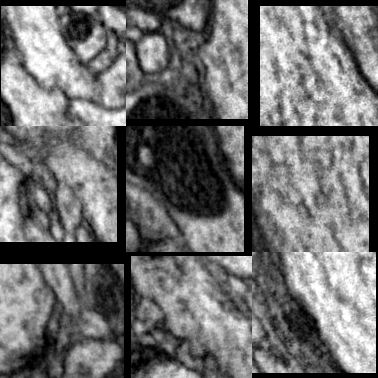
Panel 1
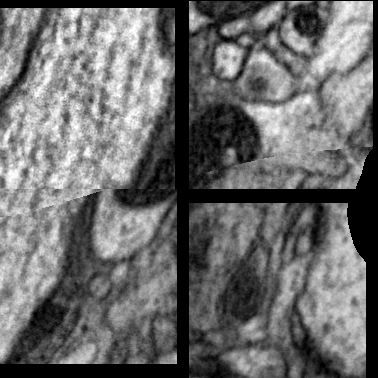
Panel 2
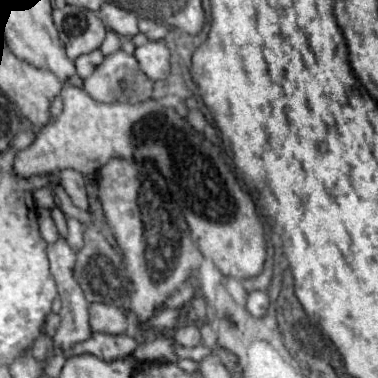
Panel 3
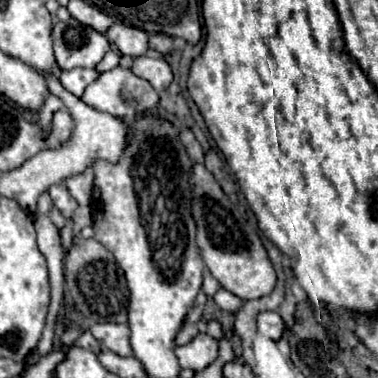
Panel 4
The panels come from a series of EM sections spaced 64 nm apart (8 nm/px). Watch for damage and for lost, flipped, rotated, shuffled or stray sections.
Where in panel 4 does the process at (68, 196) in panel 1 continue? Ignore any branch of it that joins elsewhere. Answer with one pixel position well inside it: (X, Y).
(81, 187)

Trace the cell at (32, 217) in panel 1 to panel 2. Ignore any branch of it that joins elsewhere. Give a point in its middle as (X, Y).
(290, 281)

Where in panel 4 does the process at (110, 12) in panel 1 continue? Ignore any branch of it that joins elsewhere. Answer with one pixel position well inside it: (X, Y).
(132, 41)

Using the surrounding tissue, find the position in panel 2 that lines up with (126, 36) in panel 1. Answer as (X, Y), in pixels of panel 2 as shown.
(254, 43)

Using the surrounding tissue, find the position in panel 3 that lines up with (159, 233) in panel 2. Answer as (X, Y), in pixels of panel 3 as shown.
(194, 246)

